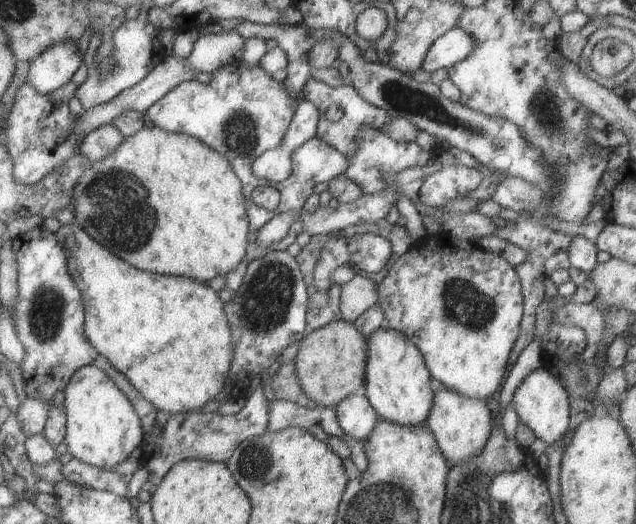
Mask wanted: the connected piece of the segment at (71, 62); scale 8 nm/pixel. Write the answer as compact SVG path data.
M60 39L58 44L31 59L28 82L40 94L47 95L71 80L82 63L78 42Z

